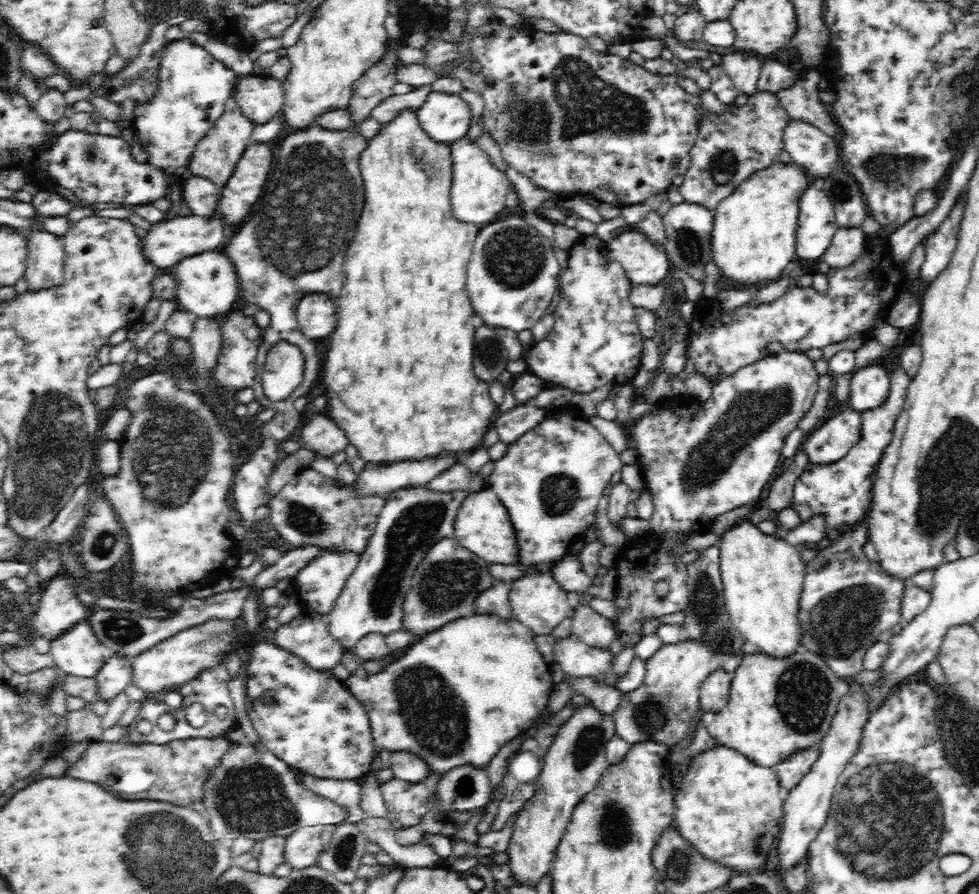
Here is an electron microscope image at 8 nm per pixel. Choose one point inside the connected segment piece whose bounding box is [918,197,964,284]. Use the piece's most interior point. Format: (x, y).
(940, 245)

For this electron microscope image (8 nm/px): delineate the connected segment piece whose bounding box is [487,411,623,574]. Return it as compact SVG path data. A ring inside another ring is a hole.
M563 411L546 412L546 418L536 428L508 443L505 455L494 461L487 487L496 493L514 522L522 548L516 564L524 566L523 574L545 572L546 563L557 562L569 554L573 541L595 523L598 504L610 481L618 478L620 466L623 464L616 449L592 423L583 417L572 419Z

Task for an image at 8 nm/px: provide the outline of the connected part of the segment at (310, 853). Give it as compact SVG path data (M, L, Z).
M314 825L299 828L297 831L288 834L284 837L284 852L282 852L284 863L288 863L292 870L316 865L316 856L330 842L334 828L336 828L336 825Z

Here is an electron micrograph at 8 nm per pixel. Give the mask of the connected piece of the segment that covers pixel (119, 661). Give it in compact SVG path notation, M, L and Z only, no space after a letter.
M108 654L101 671L94 677L97 690L96 700L110 702L128 688L130 682L131 661L133 657Z

